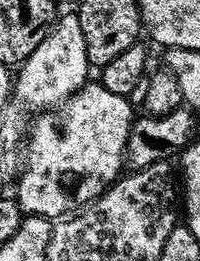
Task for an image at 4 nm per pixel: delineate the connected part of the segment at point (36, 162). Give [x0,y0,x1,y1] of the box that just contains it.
[16,80,136,220]

